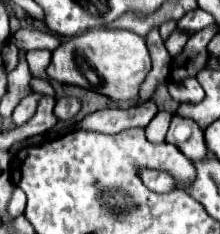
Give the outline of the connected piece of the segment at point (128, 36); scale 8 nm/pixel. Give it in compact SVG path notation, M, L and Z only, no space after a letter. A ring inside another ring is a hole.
M88 30L80 36L62 40L52 52L48 78L100 92L112 100L130 100L138 94L146 74L150 72L150 54L142 36L130 30Z

